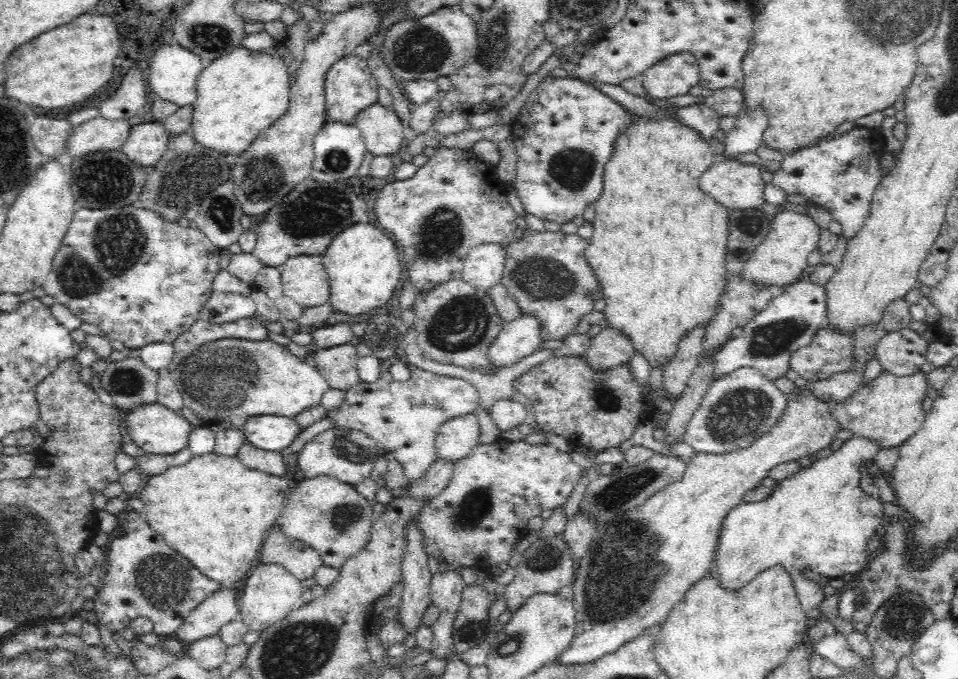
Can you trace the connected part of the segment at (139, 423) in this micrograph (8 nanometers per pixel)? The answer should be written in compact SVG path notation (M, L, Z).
M160 403L140 404L126 412L124 424L133 440L133 443L148 454L168 455L180 452L187 447L187 442L192 432L190 423L179 411L170 410Z

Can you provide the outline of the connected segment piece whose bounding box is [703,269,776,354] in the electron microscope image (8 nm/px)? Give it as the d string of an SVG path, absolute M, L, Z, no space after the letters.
M726 269L726 284L724 284L722 294L716 300L716 305L714 306L716 307L716 312L714 312L714 316L712 316L707 326L706 336L704 336L703 353L717 353L732 338L730 332L734 328L743 327L748 320L752 320L752 316L758 314L758 311L762 310L764 306L768 306L768 302L770 302L775 294L775 289L772 286L755 284L749 278L746 280L741 276L741 271L734 272Z

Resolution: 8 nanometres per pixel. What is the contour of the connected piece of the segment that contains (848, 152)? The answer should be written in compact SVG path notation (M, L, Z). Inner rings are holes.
M855 128L831 141L800 148L794 155L786 156L781 167L774 172L772 182L776 188L784 190L786 196L800 194L800 197L804 197L809 203L816 203L827 209L832 218L841 224L839 236L850 240L864 226L870 213L873 192L881 180L878 159L883 151L884 139L879 130Z

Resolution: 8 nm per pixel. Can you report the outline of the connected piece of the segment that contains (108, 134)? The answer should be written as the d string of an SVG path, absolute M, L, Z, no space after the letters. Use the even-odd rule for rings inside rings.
M101 116L75 127L68 138L66 158L79 158L88 152L118 150L128 142L132 127L127 119L107 120Z

